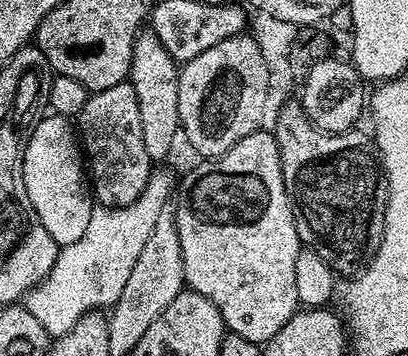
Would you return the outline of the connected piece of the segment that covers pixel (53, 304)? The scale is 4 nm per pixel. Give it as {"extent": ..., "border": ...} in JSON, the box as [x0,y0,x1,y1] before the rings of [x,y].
{"extent":[26,169,174,337],"border":[[[156,169],[151,172],[144,192],[130,205],[125,207],[93,206],[90,213],[90,225],[86,225],[86,233],[82,233],[82,237],[78,237],[78,241],[61,247],[60,253],[54,261],[54,269],[50,269],[48,276],[37,287],[32,288],[26,296],[28,311],[34,313],[34,317],[42,324],[42,329],[46,329],[49,337],[70,333],[70,329],[74,329],[76,322],[88,312],[108,309],[116,304],[126,286],[126,281],[130,279],[131,270],[134,263],[138,261],[139,253],[145,248],[150,233],[154,232],[158,215],[166,211],[173,195],[174,185],[172,189],[171,173]]]}

